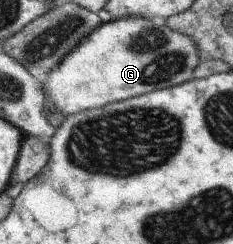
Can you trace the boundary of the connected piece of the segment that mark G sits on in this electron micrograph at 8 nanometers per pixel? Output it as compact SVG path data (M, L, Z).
M119 18L118 20L111 19L109 22L105 22L101 24L90 36L87 36L67 57L64 57L64 60L50 74L48 74L47 77L42 78L42 80L44 81L43 89L44 89L44 94L47 94L47 96L49 96L49 98L52 100L54 104L53 109L50 109L50 110L54 111L54 109L57 108L59 109L59 111L63 112L63 114L67 116L69 114L79 113L80 111L83 111L83 110L91 110L94 107L107 106L108 103L123 101L123 100L129 99L129 97L132 98L132 97L142 96L142 95L145 95L146 93L149 93L155 90L162 90L168 87L178 86L178 85L181 85L182 83L188 82L189 80L193 80L194 71L199 67L201 60L203 59L202 59L202 55L200 54L200 47L198 46L198 43L196 42L196 40L194 40L192 36L190 35L185 35L184 33L174 30L172 27L169 27L167 23L164 25L157 25L155 21L151 21L149 20L149 18L123 18L123 19Z

